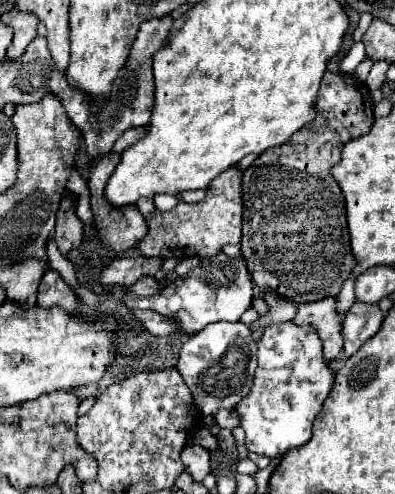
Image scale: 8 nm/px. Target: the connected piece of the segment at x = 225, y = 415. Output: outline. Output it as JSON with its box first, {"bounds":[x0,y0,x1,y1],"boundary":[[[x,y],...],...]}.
{"bounds":[213,410,239,430],"boundary":[[[219,410],[217,414],[213,414],[213,418],[215,418],[215,424],[221,426],[221,428],[231,430],[231,428],[239,426],[239,416],[237,416],[235,410]]]}

